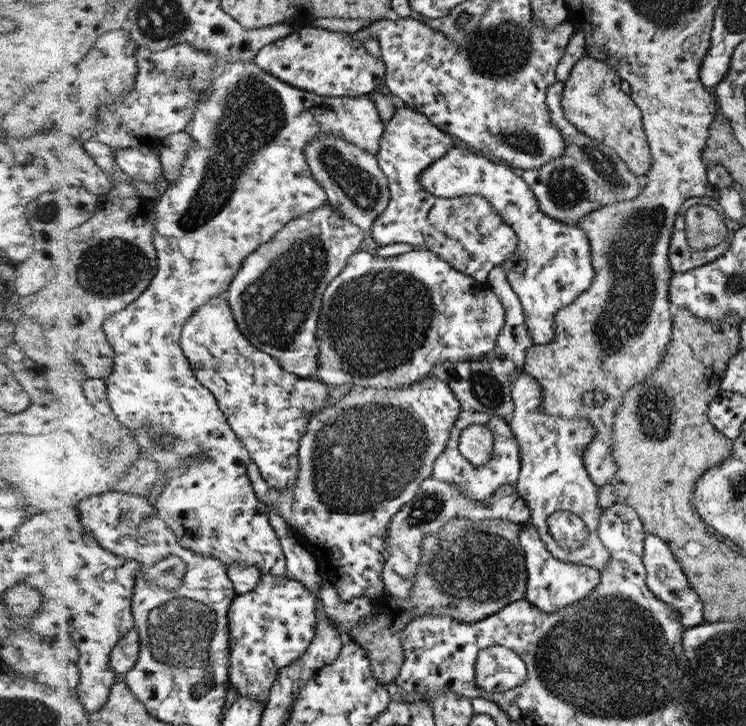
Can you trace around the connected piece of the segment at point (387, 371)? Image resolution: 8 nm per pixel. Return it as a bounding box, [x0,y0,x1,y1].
[317,248,505,389]

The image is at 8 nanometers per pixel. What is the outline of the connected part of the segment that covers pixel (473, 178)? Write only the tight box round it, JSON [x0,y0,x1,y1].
[419,144,596,346]

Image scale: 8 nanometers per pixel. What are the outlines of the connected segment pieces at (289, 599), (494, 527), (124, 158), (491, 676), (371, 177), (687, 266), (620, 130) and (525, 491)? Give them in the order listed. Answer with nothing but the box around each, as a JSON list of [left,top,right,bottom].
[[230,574,318,702],[346,518,529,684],[115,146,165,183],[475,648,525,692],[305,133,389,234],[668,199,718,273],[561,56,652,175],[509,372,611,572]]

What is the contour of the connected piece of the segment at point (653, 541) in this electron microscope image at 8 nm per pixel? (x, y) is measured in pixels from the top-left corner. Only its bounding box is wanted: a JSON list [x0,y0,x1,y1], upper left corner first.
[643,534,704,629]

